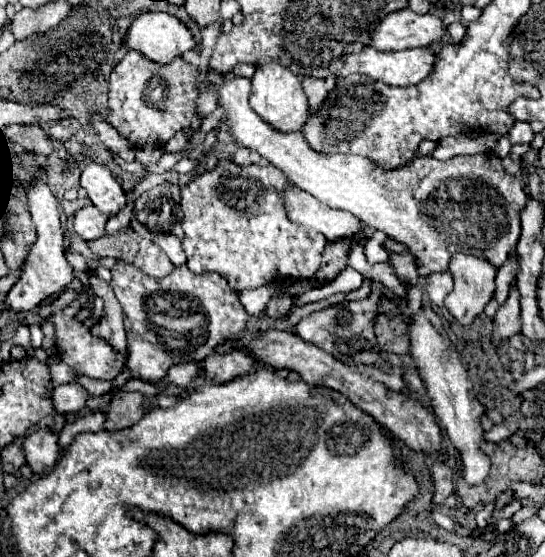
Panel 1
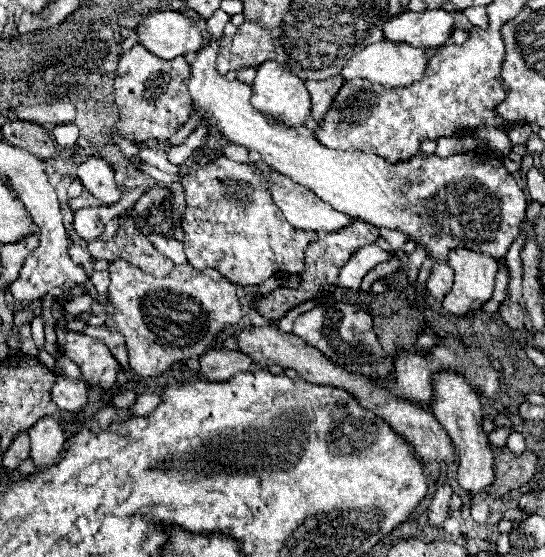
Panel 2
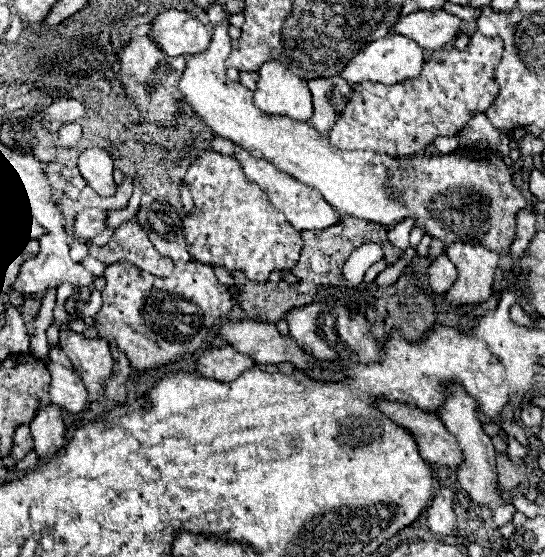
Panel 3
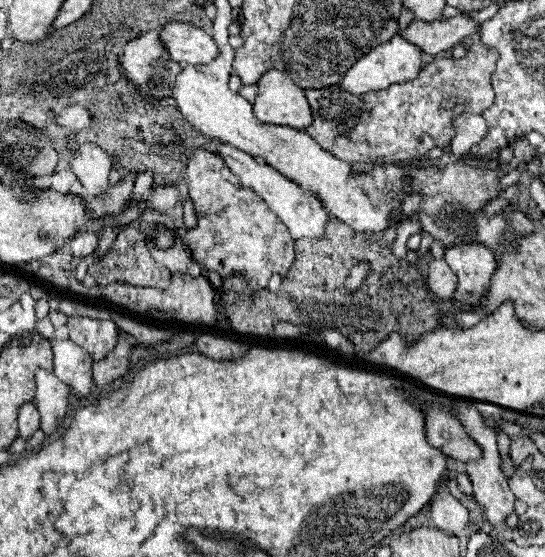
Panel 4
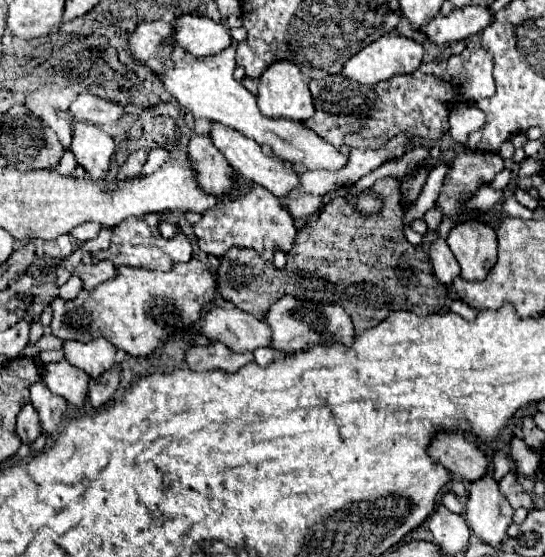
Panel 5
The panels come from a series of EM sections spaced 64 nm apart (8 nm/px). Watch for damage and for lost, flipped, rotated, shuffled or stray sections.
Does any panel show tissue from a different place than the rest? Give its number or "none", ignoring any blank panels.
none

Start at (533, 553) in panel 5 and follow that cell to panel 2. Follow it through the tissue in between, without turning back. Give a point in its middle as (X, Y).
(535, 532)

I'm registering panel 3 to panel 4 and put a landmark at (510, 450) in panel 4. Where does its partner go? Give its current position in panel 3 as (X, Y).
(507, 460)

